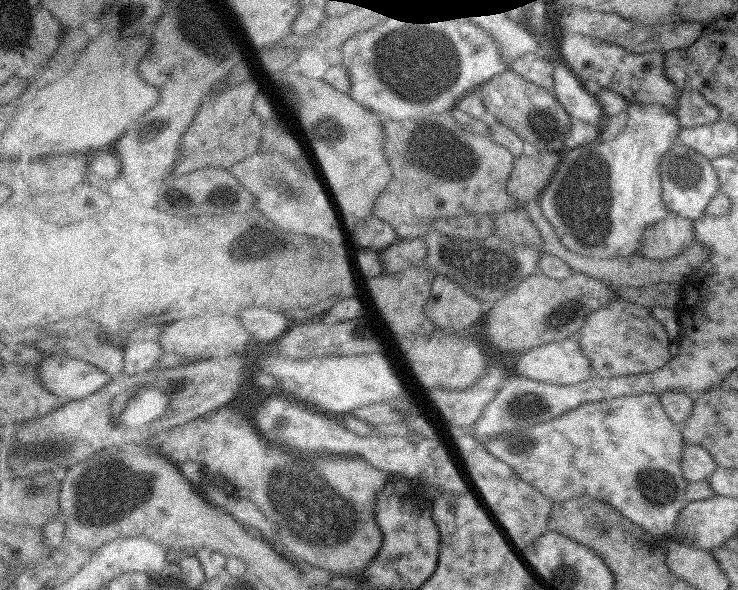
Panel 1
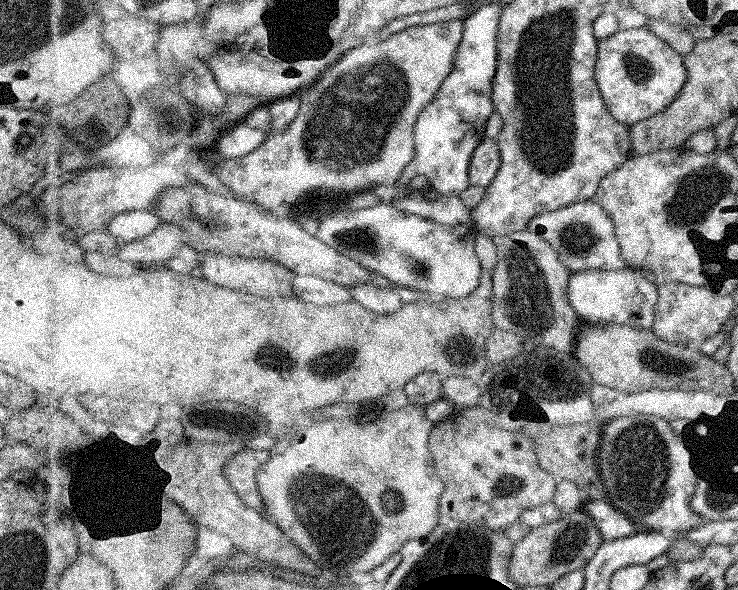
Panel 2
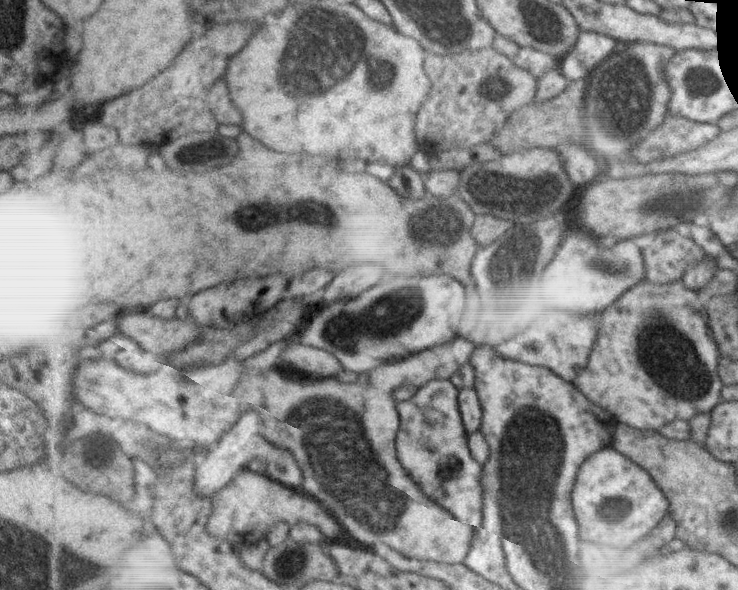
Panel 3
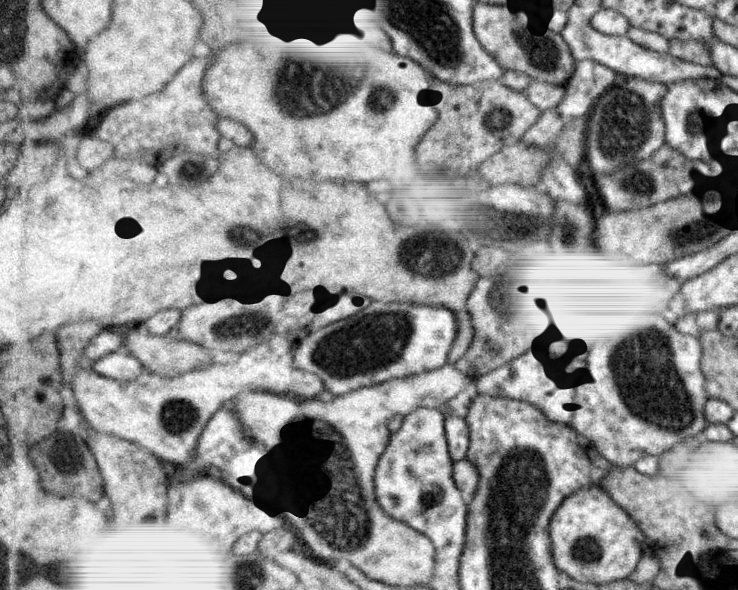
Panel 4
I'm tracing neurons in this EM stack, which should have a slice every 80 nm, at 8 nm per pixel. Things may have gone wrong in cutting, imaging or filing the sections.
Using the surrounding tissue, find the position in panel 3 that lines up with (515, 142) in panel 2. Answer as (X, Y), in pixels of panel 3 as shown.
(495, 431)

